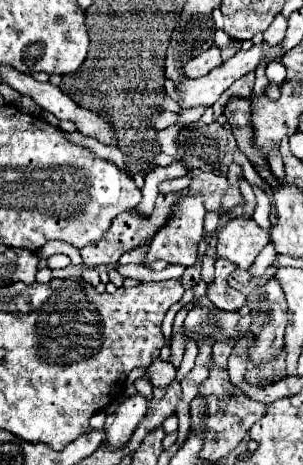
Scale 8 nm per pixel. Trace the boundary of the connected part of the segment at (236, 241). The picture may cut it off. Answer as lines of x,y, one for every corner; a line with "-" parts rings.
223,226
217,232
217,258
225,258
239,268
247,270
263,246
271,240
271,232
261,228
251,228
251,242
249,230
243,226

